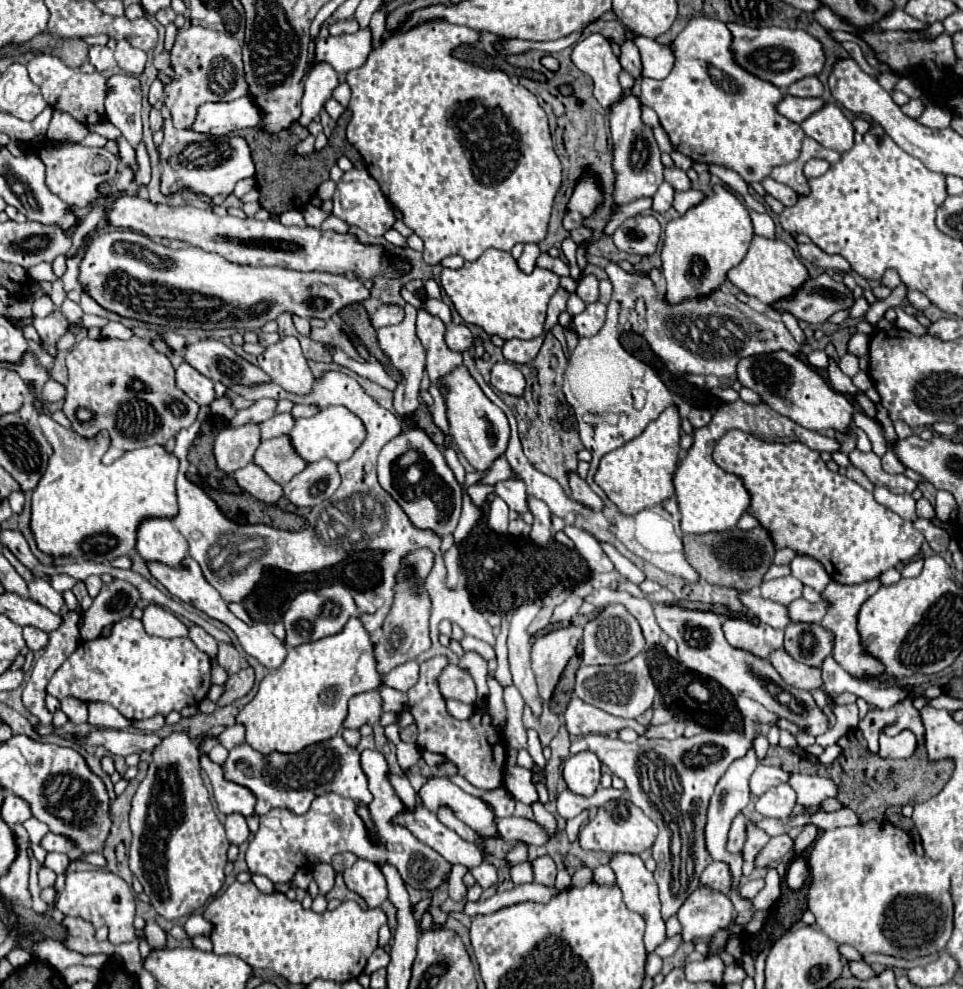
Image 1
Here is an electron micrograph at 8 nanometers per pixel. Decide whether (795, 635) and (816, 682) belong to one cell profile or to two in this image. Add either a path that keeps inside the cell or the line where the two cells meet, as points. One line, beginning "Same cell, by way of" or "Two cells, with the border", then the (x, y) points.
Two cells, with the border (783, 647), (794, 660), (820, 669)

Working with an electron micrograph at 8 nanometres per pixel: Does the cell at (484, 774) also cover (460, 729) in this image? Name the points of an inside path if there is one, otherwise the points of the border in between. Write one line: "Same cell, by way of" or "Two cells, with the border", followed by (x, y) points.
Same cell, by way of (484, 743)

